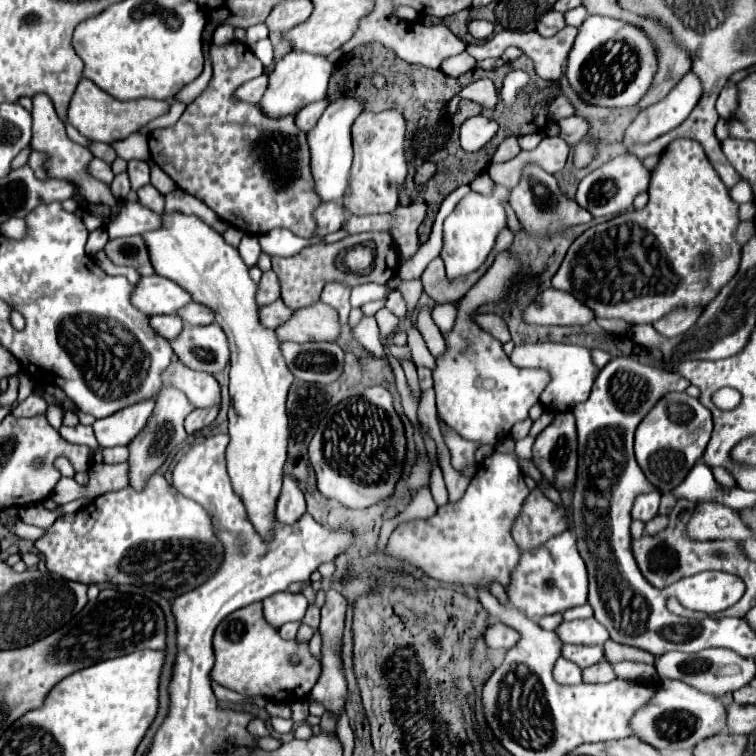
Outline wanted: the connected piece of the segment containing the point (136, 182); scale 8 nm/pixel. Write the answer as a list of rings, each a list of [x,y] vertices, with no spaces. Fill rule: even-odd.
[[[138,159],[128,161],[128,177],[130,177],[130,185],[132,185],[134,191],[138,191],[142,185],[150,183],[148,163],[146,161],[138,161]]]

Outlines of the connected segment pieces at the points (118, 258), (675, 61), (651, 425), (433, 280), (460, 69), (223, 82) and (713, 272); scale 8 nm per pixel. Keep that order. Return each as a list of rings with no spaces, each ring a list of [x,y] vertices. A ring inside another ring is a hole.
[[[138,235],[108,241],[104,253],[116,265],[134,267],[140,275],[154,275],[154,267],[148,259],[148,249],[144,247],[144,241]]]
[[[630,15],[626,17],[626,23],[632,23],[634,27],[646,27],[652,33],[652,41],[656,47],[656,55],[658,55],[658,69],[652,81],[652,87],[648,89],[648,95],[644,95],[644,99],[640,99],[640,103],[636,103],[634,107],[638,111],[644,111],[646,107],[658,103],[660,99],[664,99],[674,85],[688,73],[690,69],[690,61],[688,61],[688,53],[684,49],[680,49],[674,41],[670,31],[662,29],[662,25],[654,23],[652,19],[646,17],[638,17],[638,15]]]
[[[668,393],[654,405],[654,409],[636,429],[636,461],[642,471],[652,471],[648,473],[652,483],[664,481],[664,475],[656,471],[670,471],[670,489],[674,489],[684,481],[688,471],[704,455],[704,449],[710,441],[710,433],[712,415],[698,399],[692,399],[686,393]]]
[[[436,257],[426,271],[422,273],[422,281],[424,281],[424,289],[426,295],[430,299],[434,299],[436,303],[452,303],[456,295],[462,295],[466,289],[466,285],[456,285],[454,281],[446,279],[446,271],[444,271],[444,263],[440,257]]]
[[[464,51],[460,55],[444,59],[444,63],[440,65],[440,71],[448,77],[460,77],[460,75],[464,75],[466,71],[470,71],[474,67],[476,67],[476,59]]]
[[[230,41],[226,45],[210,45],[210,63],[212,63],[212,79],[208,89],[186,107],[176,125],[166,129],[154,129],[150,133],[150,155],[154,163],[174,181],[174,185],[204,201],[222,221],[228,225],[242,229],[250,235],[260,235],[276,227],[292,229],[292,233],[310,239],[314,235],[316,223],[312,211],[320,205],[318,195],[312,189],[310,175],[310,151],[306,143],[306,135],[298,131],[294,123],[294,115],[282,119],[268,119],[262,115],[260,105],[252,107],[234,107],[232,93],[242,83],[250,81],[254,75],[264,71],[260,59],[250,51],[246,43]]]
[[[676,139],[676,141],[672,141],[672,143],[666,147],[666,151],[662,153],[662,159],[660,159],[660,163],[658,163],[658,167],[652,171],[652,179],[650,179],[650,189],[648,189],[648,193],[650,193],[650,201],[648,201],[648,205],[646,205],[644,209],[640,209],[640,211],[628,209],[628,211],[624,211],[622,215],[618,215],[618,217],[614,217],[614,219],[606,221],[606,223],[594,225],[594,227],[590,227],[588,231],[584,231],[584,233],[570,245],[570,249],[568,249],[568,253],[566,253],[566,257],[564,257],[564,261],[562,261],[562,265],[560,265],[560,269],[558,269],[558,273],[552,277],[552,287],[562,289],[562,291],[568,291],[568,293],[574,295],[576,299],[580,299],[584,305],[588,305],[590,309],[594,309],[598,317],[610,317],[610,319],[620,317],[620,319],[630,321],[630,323],[634,323],[634,325],[654,323],[656,319],[668,315],[668,311],[672,311],[672,309],[678,307],[678,305],[698,305],[698,303],[706,303],[706,305],[708,305],[708,303],[716,297],[716,293],[720,291],[720,287],[724,287],[724,285],[730,281],[730,277],[738,271],[738,265],[740,265],[740,247],[734,243],[734,229],[736,229],[736,225],[738,225],[738,219],[736,219],[736,209],[738,209],[738,205],[730,199],[728,189],[724,187],[724,183],[720,181],[720,177],[718,177],[716,171],[712,169],[710,161],[706,159],[702,145],[700,145],[698,141],[692,141],[692,139]],[[704,259],[710,261],[706,267],[702,267]]]

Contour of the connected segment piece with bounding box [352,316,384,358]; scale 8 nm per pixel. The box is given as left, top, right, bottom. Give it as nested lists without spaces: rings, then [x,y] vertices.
[[[364,316],[359,324],[352,329],[352,335],[375,356],[384,358],[384,349],[379,339],[379,328],[374,316]]]

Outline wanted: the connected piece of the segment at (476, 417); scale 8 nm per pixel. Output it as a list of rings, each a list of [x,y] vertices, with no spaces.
[[[510,249],[500,251],[490,269],[456,303],[456,323],[452,331],[444,333],[448,351],[444,351],[440,359],[436,359],[436,367],[432,373],[438,415],[460,437],[480,441],[490,447],[496,441],[508,437],[514,423],[528,417],[530,407],[538,403],[538,395],[550,379],[542,369],[514,367],[504,353],[502,343],[484,333],[472,319],[478,307],[504,301],[512,295],[512,275],[516,275],[520,267],[522,261]]]

